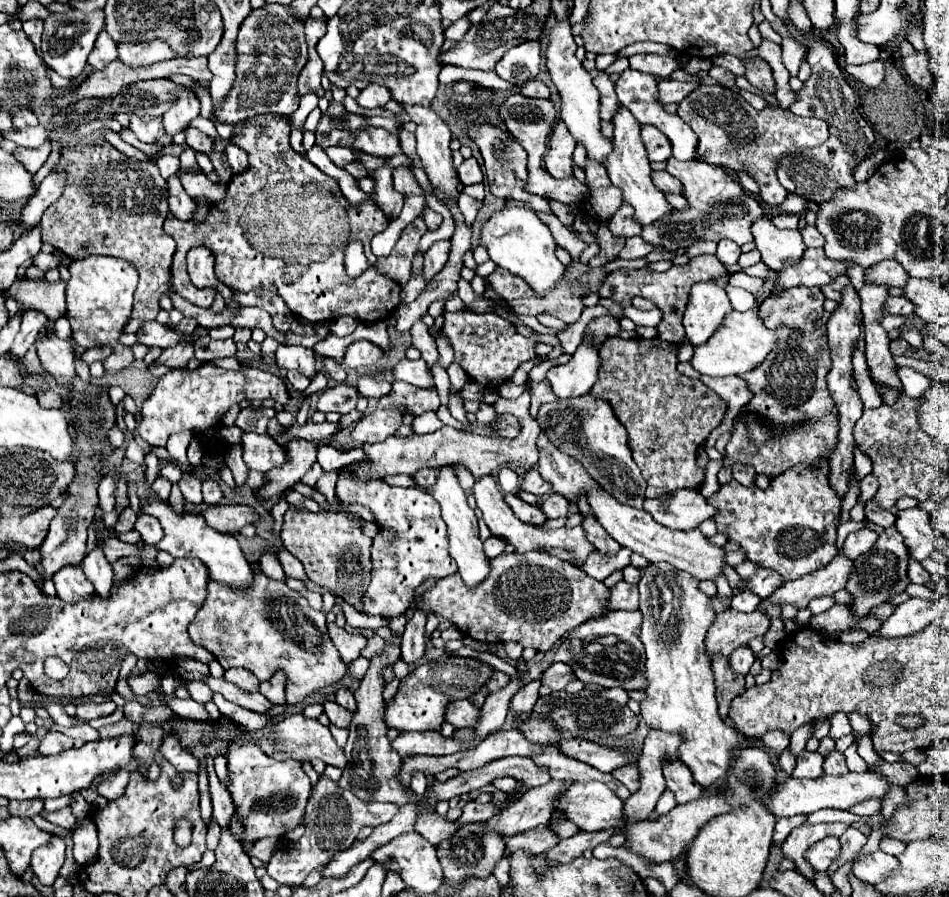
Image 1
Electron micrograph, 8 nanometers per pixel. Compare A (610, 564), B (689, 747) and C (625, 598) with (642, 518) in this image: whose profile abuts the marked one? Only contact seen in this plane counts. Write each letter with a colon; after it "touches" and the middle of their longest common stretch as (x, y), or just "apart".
A: touches (627, 548)
B: touches (676, 568)
C: apart

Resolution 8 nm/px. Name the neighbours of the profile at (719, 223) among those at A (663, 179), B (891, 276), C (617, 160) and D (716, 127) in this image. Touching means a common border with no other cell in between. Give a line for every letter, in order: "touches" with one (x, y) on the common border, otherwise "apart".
A: touches (676, 177)
B: apart
C: touches (660, 220)
D: touches (712, 164)

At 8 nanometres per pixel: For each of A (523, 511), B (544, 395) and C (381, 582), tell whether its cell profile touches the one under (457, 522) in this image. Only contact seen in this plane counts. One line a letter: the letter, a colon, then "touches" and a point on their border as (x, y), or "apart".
A: apart
B: apart
C: touches (446, 528)

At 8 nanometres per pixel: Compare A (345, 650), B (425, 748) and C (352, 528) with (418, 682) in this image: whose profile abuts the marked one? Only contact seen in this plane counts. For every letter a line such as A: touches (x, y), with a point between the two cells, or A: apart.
A: apart
B: touches (419, 731)
C: apart

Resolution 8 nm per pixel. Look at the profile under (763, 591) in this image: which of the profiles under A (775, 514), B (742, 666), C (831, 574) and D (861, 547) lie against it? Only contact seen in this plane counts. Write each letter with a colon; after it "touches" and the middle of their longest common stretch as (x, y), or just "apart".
A: touches (774, 572)
B: apart
C: touches (773, 591)
D: apart

